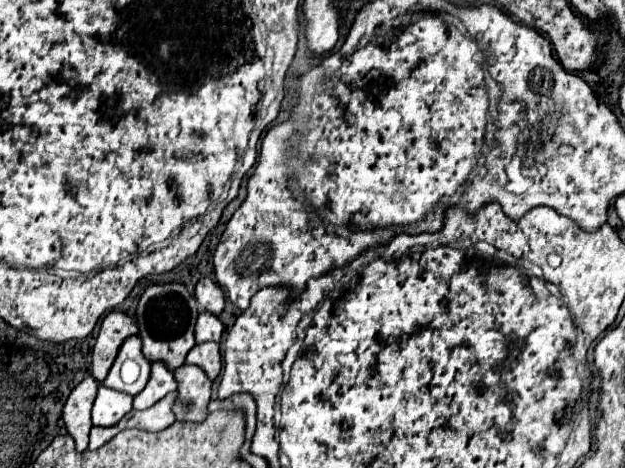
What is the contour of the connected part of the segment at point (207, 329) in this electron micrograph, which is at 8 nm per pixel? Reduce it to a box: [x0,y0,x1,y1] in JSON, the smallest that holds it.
[195,313,223,343]

